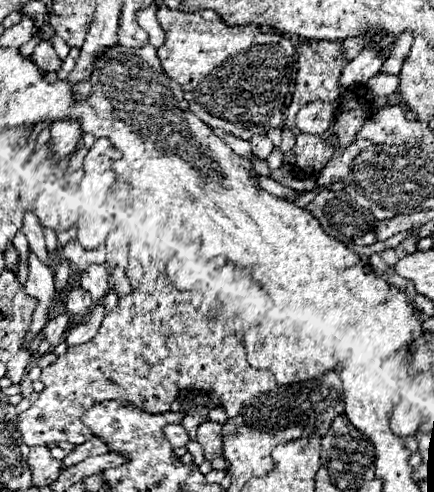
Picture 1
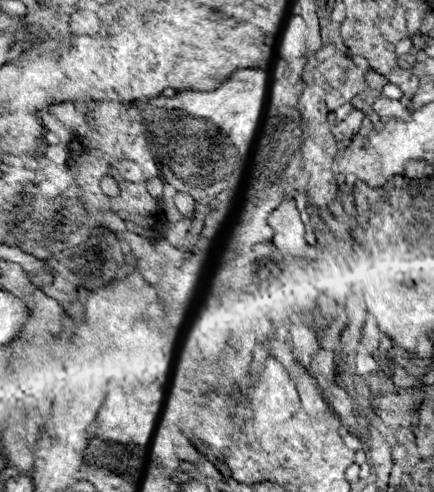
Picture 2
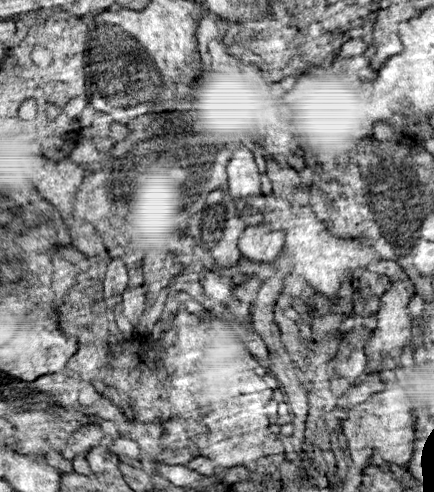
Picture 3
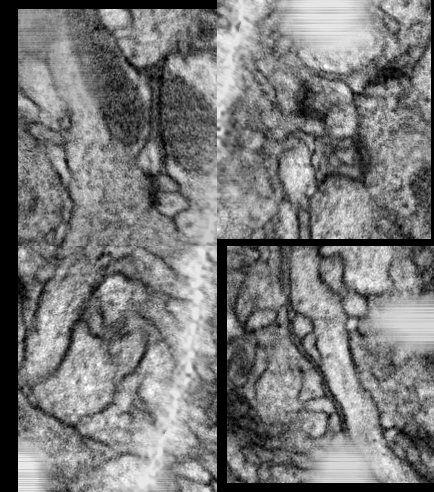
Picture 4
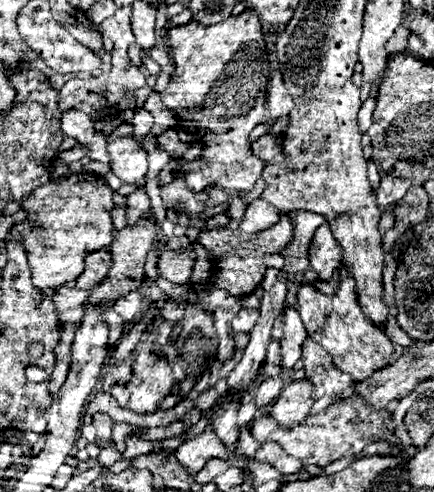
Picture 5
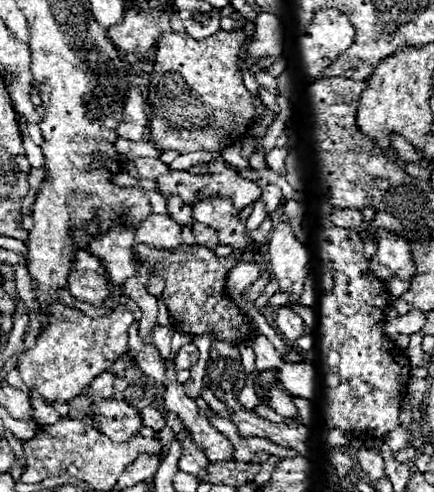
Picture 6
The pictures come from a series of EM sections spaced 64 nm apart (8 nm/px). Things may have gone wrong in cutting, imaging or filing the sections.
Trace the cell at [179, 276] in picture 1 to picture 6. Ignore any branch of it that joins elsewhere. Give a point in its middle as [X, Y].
[186, 359]

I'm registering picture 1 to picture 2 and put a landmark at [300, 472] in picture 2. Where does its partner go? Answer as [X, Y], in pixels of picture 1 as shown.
[92, 386]

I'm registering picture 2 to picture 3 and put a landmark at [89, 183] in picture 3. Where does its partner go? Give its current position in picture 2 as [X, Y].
[190, 264]

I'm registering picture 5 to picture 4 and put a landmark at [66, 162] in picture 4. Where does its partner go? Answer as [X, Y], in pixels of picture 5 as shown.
[364, 103]

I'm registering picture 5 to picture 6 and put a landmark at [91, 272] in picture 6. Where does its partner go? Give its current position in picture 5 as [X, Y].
[325, 244]

